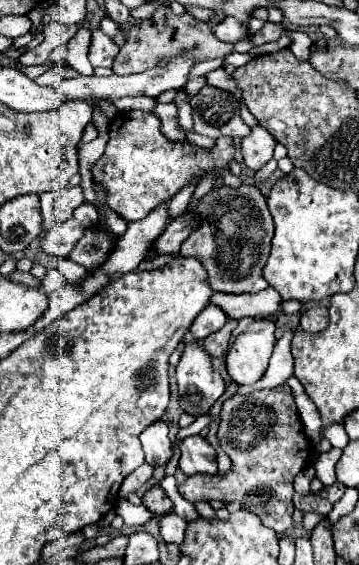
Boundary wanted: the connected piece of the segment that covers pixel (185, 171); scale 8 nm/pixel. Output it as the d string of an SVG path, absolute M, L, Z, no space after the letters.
M129 110L117 112L109 126L109 142L105 154L92 168L92 178L107 190L107 206L127 222L135 222L151 214L155 206L169 202L181 188L205 174L213 176L213 188L223 184L223 170L235 158L233 138L219 138L213 148L205 150L189 142L173 142L161 132L161 120L153 112Z

